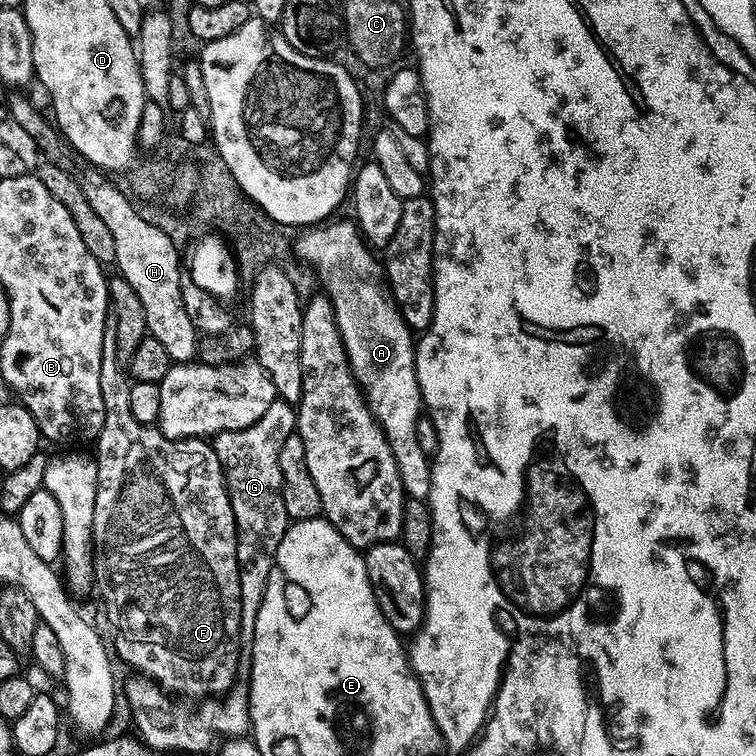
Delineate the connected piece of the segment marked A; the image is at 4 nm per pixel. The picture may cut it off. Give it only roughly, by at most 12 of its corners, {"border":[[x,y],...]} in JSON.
{"border":[[351,219],[294,256],[332,303],[405,497],[427,501],[414,333]]}

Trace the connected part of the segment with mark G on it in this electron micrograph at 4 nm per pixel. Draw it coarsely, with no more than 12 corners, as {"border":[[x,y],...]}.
{"border":[[278,398],[254,426],[210,440],[234,510],[251,645],[290,523],[278,450],[297,409]]}

